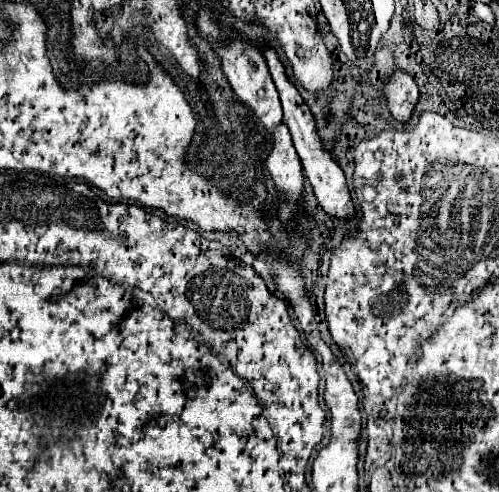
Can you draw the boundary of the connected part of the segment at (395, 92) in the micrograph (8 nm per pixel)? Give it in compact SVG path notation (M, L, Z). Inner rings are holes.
M397 70L389 76L385 84L387 86L381 88L381 94L387 100L389 112L395 120L409 122L411 112L419 100L419 88L415 86L415 80L409 74Z

